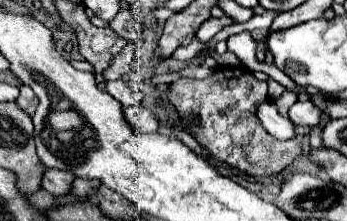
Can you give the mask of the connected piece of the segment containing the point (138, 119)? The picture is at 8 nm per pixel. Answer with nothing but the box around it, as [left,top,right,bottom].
[123,104,159,134]

